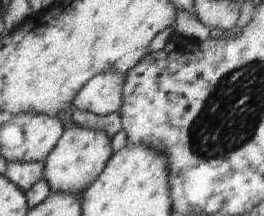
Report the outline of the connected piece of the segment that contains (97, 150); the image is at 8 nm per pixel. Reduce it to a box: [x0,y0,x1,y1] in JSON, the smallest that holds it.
[42,126,113,193]

